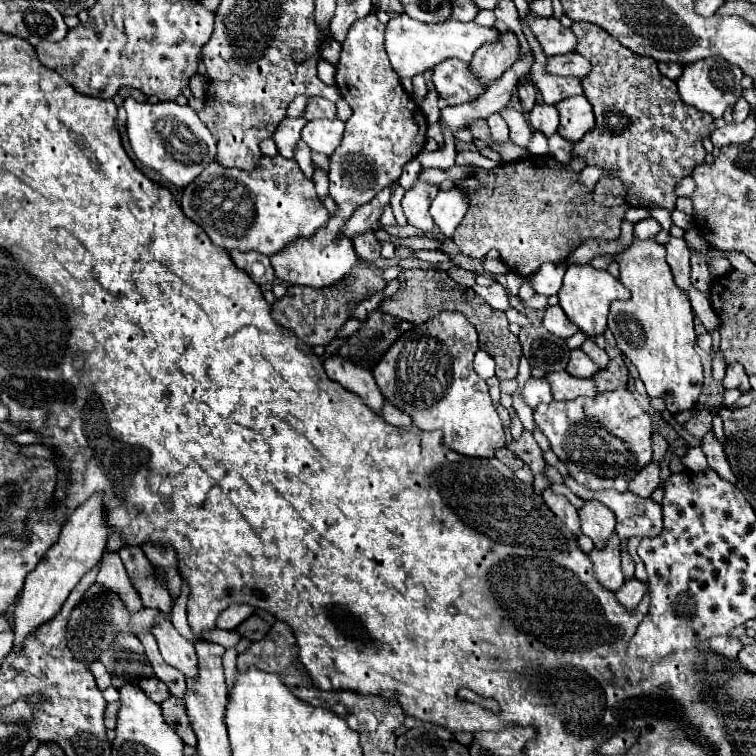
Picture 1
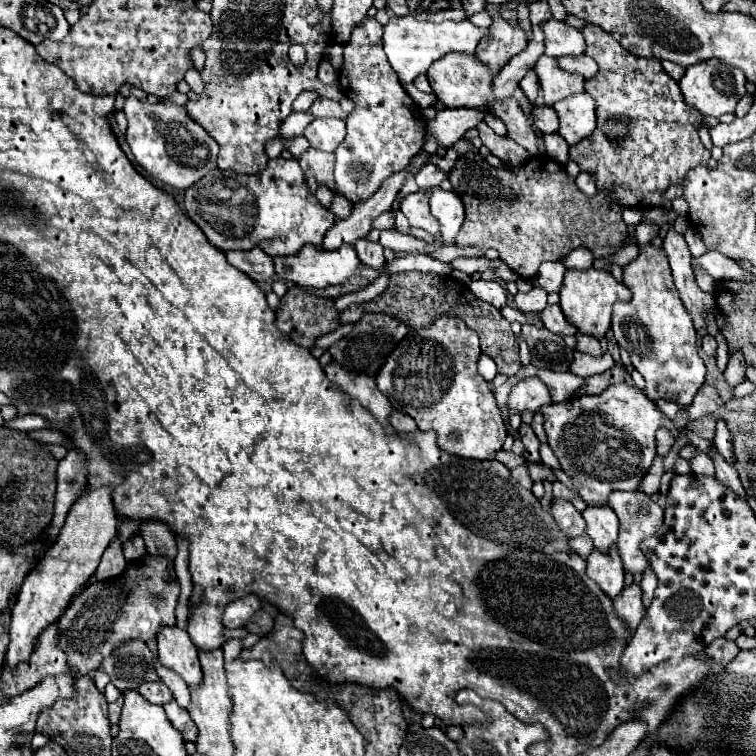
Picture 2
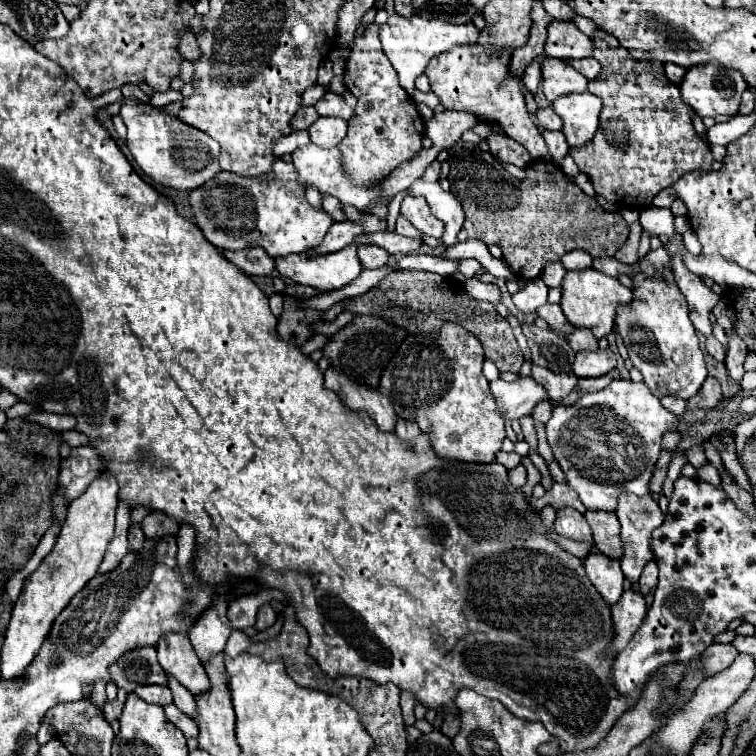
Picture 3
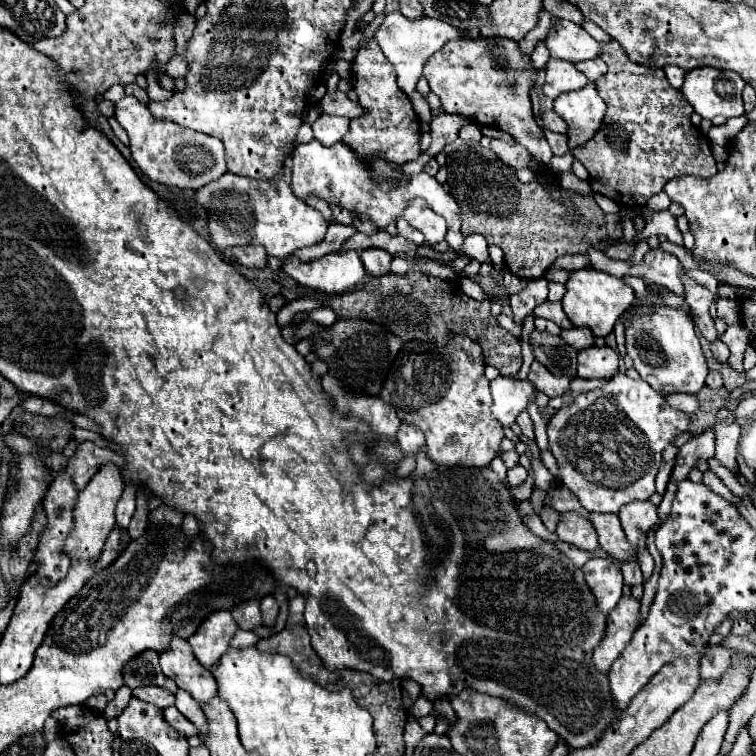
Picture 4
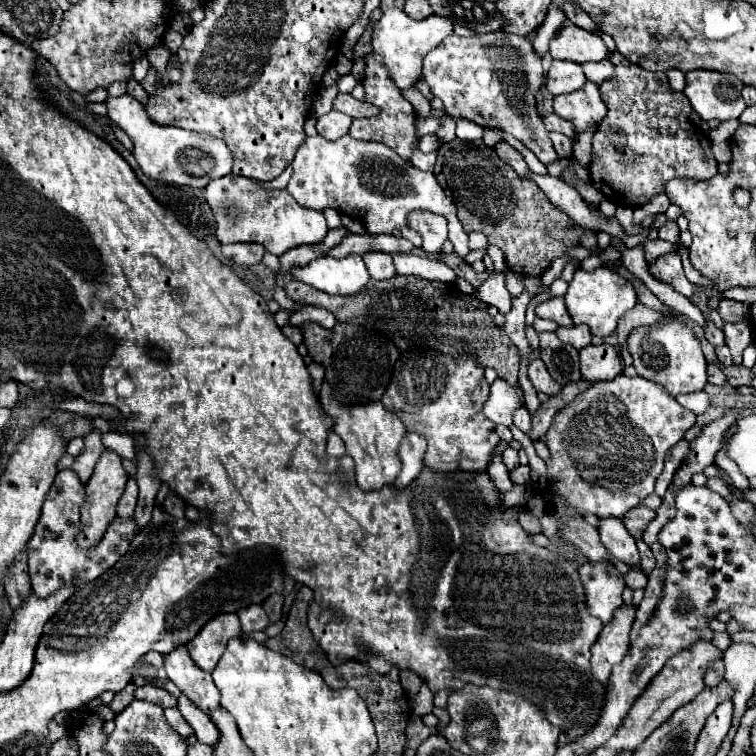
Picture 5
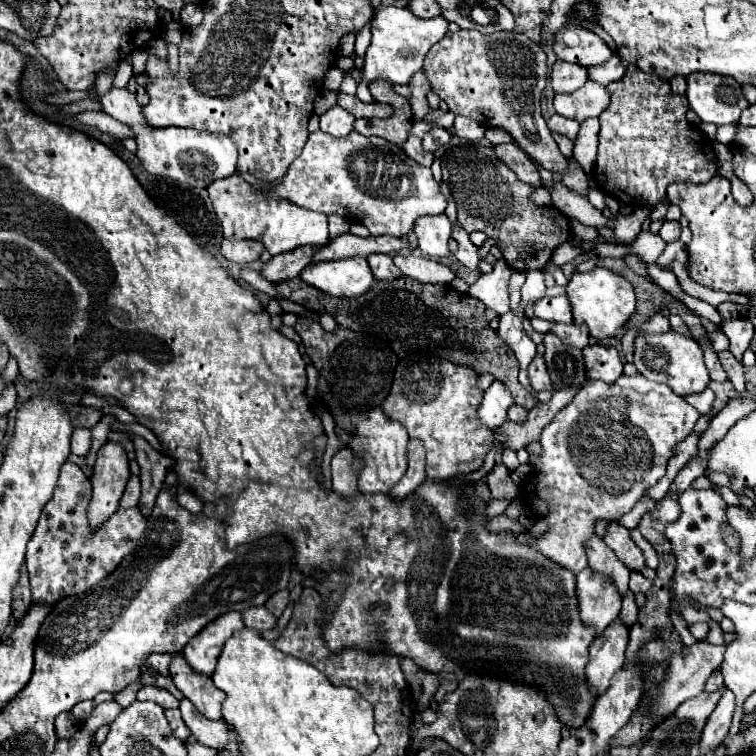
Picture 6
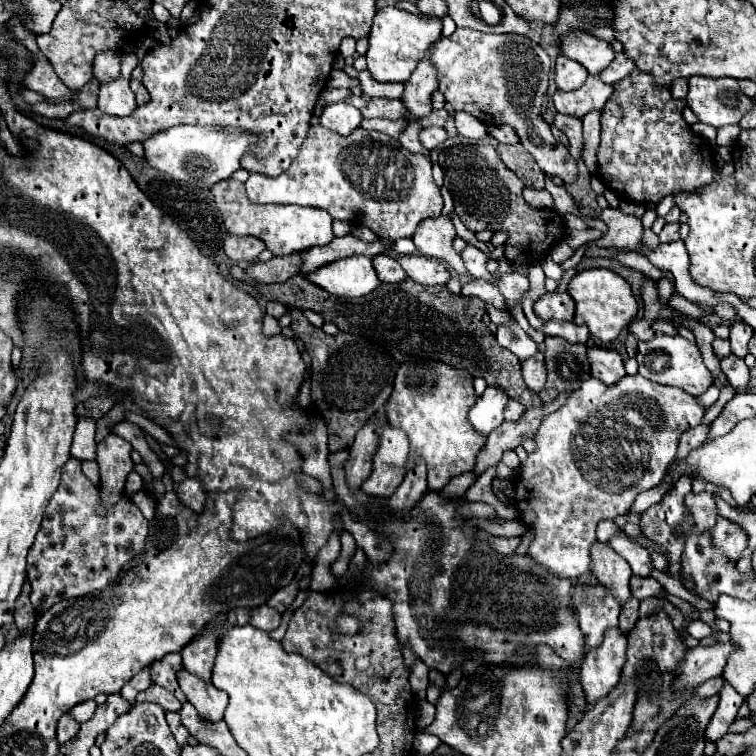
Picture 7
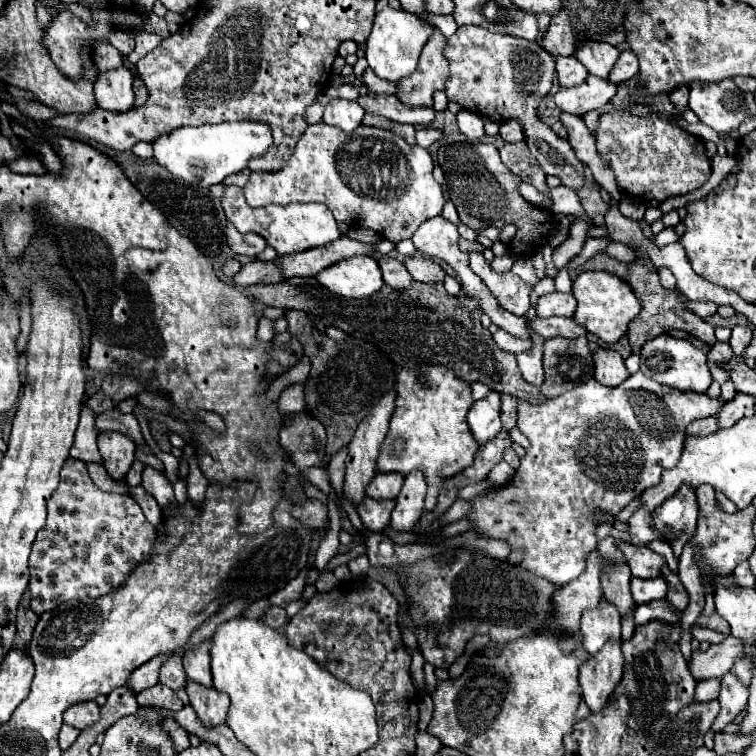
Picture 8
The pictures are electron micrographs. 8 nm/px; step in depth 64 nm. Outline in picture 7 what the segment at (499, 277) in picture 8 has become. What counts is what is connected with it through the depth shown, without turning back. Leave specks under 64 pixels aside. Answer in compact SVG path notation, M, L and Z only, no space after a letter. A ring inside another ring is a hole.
M466 244L466 248L460 252L464 264L466 264L466 270L474 276L474 278L484 278L484 280L490 280L492 274L486 270L486 260L488 256L482 254L474 244ZM512 272L512 274L508 274L508 276L502 276L500 280L498 280L498 286L500 286L500 292L504 294L504 298L506 298L506 304L508 304L508 308L512 306L512 304L520 304L522 302L522 296L526 294L526 290L528 290L528 278L526 276L522 276L520 272Z

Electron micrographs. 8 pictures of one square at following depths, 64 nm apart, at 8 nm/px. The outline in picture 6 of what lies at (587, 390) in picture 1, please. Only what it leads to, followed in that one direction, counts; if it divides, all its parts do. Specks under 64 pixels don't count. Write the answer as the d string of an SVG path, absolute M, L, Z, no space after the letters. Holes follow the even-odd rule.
M536 355L528 366L528 376L530 384L536 392L540 390L552 390L552 380L550 379L548 369L542 355ZM536 366L536 368L534 368Z

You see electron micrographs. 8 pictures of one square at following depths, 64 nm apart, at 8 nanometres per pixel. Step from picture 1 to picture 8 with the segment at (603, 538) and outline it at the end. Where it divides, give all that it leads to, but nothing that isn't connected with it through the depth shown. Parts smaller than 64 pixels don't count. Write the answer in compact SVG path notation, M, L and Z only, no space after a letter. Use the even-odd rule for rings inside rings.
M618 542L618 550L624 554L632 576L636 578L656 578L660 576L660 566L664 558L656 552L652 552L646 546L634 546L628 542Z

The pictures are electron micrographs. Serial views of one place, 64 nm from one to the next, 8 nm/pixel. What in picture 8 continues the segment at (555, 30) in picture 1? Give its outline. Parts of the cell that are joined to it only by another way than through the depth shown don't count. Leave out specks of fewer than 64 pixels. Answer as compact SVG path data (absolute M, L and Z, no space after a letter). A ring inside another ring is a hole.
M582 44L582 48L574 52L574 58L580 60L588 72L598 78L608 78L608 72L612 70L618 56L620 52L610 44Z

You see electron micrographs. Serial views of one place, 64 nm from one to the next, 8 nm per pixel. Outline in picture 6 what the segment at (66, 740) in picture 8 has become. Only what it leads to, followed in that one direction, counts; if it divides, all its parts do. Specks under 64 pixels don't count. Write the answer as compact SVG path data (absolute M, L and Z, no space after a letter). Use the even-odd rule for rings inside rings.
M68 712L60 713L55 719L56 735L59 739L70 738L79 726Z

